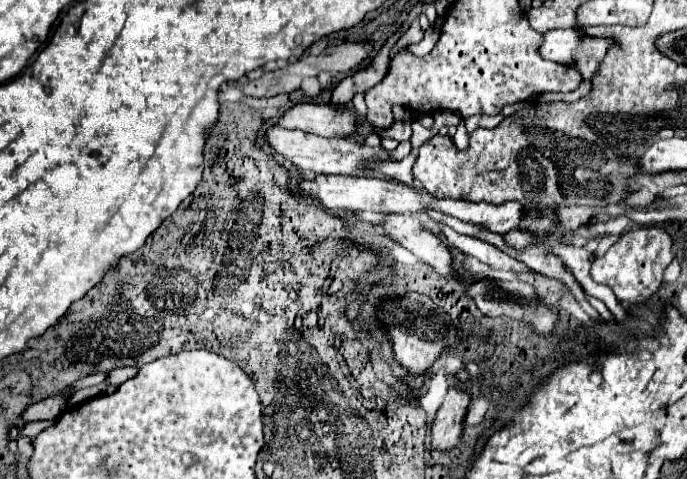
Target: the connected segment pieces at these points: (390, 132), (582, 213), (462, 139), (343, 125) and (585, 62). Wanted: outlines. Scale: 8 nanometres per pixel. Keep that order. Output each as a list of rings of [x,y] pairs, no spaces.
[[[395,121],[391,127],[383,129],[383,127],[375,127],[373,129],[375,135],[379,135],[381,139],[395,139],[395,141],[409,141],[411,139],[411,125],[409,123],[401,123]]]
[[[557,207],[557,221],[563,225],[563,231],[573,231],[581,225],[585,225],[597,209],[589,207]]]
[[[462,117],[460,124],[457,126],[457,131],[453,137],[454,144],[460,150],[465,150],[469,144],[469,137],[465,128],[465,118]]]
[[[295,103],[285,111],[283,117],[277,119],[277,125],[283,129],[301,129],[305,133],[315,133],[321,137],[333,137],[335,133],[339,135],[349,135],[355,127],[355,117],[347,109],[335,109],[325,103]]]
[[[551,29],[543,33],[541,51],[545,59],[555,59],[557,63],[575,63],[585,79],[593,81],[607,49],[613,45],[609,39],[581,37],[573,29]]]

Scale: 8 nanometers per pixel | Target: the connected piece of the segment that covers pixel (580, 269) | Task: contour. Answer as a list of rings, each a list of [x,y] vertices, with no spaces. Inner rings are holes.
[[[551,245],[547,251],[549,251],[551,255],[555,255],[555,257],[559,257],[561,263],[563,263],[563,265],[575,275],[575,279],[581,283],[581,287],[583,287],[589,295],[601,299],[601,301],[609,307],[609,311],[615,315],[617,321],[627,321],[627,319],[629,319],[629,313],[617,303],[613,291],[609,291],[605,285],[597,285],[597,283],[591,279],[589,269],[591,269],[591,263],[593,263],[593,259],[595,259],[595,255],[593,255],[591,251],[587,251],[585,247],[575,247],[575,245]]]

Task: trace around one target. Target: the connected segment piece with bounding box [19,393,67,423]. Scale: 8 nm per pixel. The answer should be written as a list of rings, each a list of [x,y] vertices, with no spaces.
[[[55,395],[55,397],[51,397],[51,399],[43,399],[43,401],[39,401],[39,403],[33,403],[33,405],[29,405],[23,413],[21,413],[21,417],[19,417],[19,421],[21,423],[29,423],[29,421],[45,421],[45,419],[49,419],[49,421],[53,421],[53,419],[57,419],[65,409],[67,409],[67,395]]]

